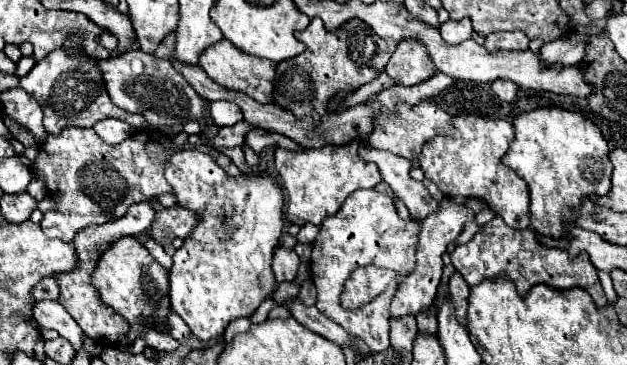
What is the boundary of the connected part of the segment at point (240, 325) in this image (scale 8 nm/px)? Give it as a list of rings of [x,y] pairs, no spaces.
[[[242,317],[242,319],[236,319],[236,321],[232,321],[232,323],[226,327],[226,331],[224,331],[224,339],[226,339],[226,343],[230,345],[234,335],[238,335],[238,333],[246,333],[248,329],[250,329],[250,319]]]

